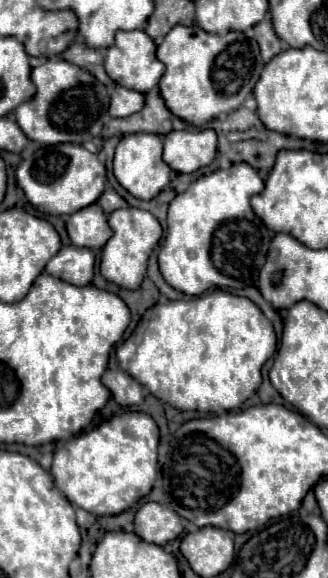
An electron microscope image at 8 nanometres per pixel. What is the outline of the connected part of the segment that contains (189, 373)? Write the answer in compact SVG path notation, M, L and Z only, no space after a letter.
M212 290L190 300L174 300L168 304L158 304L144 316L152 318L144 318L134 330L134 334L116 348L118 364L124 372L128 372L134 380L146 386L158 400L178 410L198 410L198 412L246 410L239 408L258 390L262 382L260 370L264 362L276 352L274 328L254 302L222 290Z

